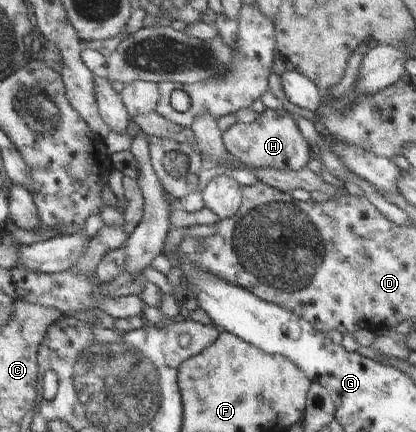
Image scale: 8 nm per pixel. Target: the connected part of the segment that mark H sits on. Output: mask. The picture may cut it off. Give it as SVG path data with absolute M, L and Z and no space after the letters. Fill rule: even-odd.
M267 110L259 113L251 123L235 123L221 134L221 140L226 152L233 154L245 166L251 168L275 168L275 170L301 170L309 159L314 156L314 150L295 126L293 118L285 110Z

